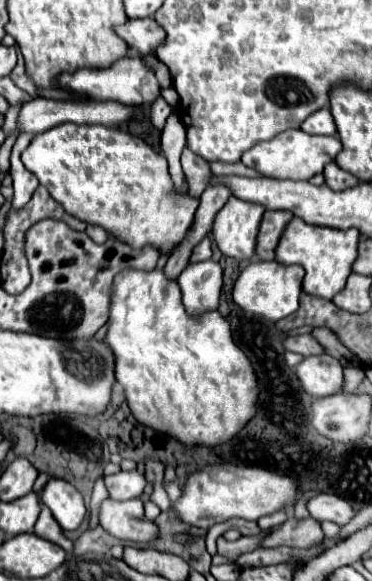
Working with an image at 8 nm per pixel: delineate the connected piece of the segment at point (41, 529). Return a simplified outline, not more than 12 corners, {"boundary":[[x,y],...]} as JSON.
{"boundary":[[47,506],[41,508],[33,532],[39,538],[73,552],[73,542],[63,536]]}

